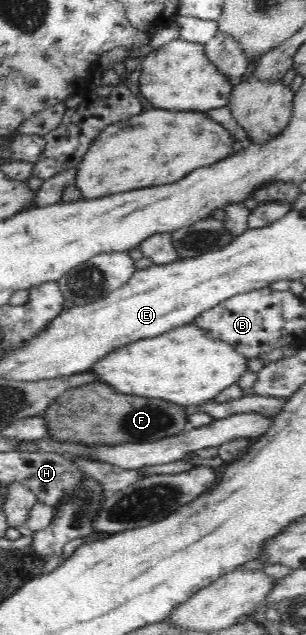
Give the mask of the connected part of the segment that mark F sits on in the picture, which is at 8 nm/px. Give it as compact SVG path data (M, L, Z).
M94 381L58 394L43 413L43 418L47 427L47 436L58 441L70 441L84 446L116 446L124 443L154 442L166 436L181 434L188 429L188 414L183 409L184 406L168 403L162 399L140 399L136 395L120 395L112 391L106 383Z

